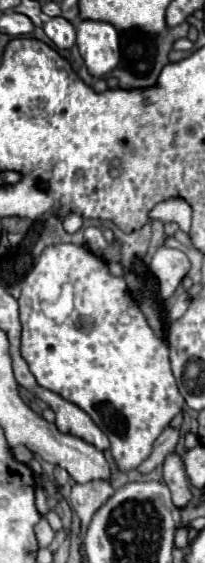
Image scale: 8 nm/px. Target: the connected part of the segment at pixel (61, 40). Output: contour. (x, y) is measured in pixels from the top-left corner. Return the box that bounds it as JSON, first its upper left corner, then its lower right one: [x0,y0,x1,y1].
[43,16,75,50]

